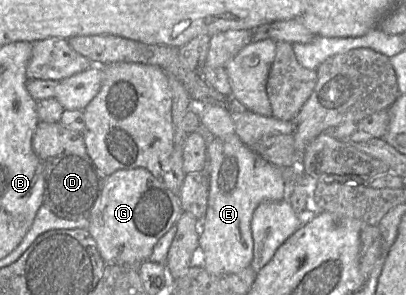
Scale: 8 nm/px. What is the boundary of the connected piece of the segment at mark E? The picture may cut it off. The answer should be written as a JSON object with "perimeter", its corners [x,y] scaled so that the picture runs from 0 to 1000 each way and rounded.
{"perimeter":[[[581,458],[564,471],[517,464],[510,471],[512,695],[493,749],[490,888],[525,932],[584,925],[618,898],[623,881],[623,807],[618,746],[633,698],[650,681],[704,675],[704,614],[695,573],[667,559],[603,492]]]}

